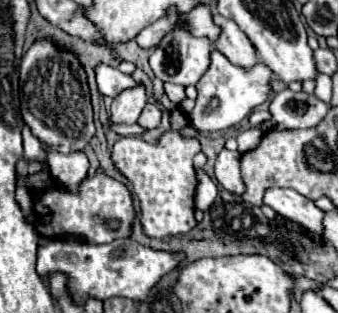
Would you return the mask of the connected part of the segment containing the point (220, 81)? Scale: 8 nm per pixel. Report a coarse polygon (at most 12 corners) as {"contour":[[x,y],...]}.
{"contour":[[218,49],[196,85],[190,123],[228,129],[272,91],[264,63],[230,63]]}

